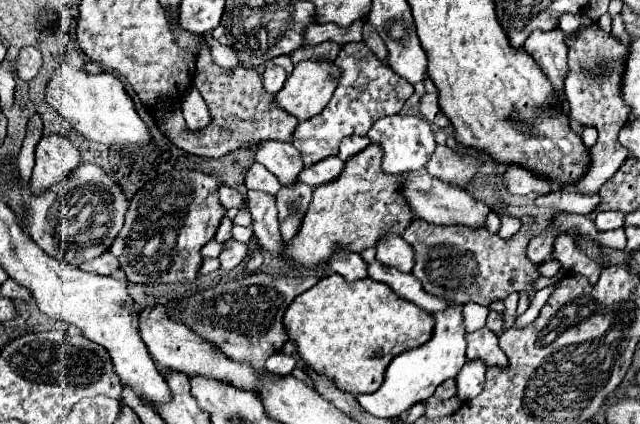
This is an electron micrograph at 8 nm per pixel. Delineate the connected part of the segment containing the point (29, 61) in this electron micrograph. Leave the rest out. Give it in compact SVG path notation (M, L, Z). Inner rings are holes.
M22 47L16 59L16 77L22 81L30 81L36 77L36 73L42 67L42 55L36 47Z

